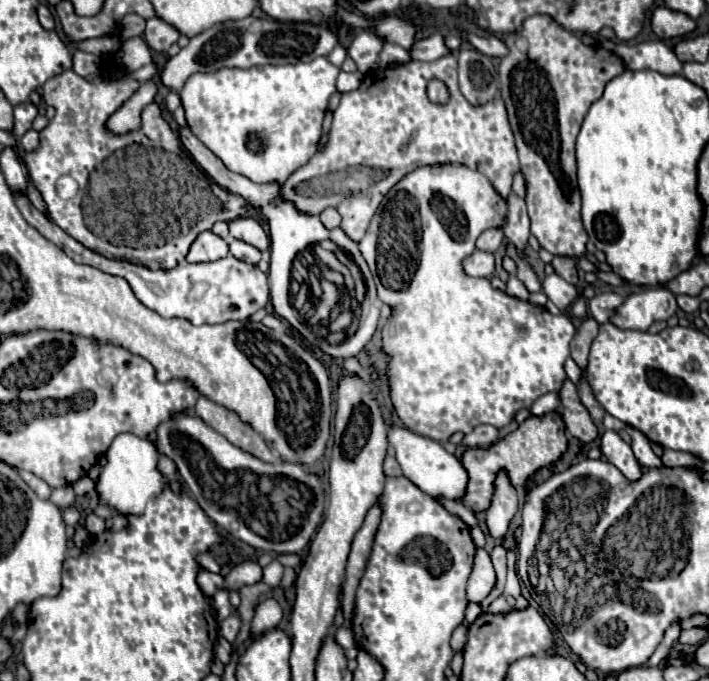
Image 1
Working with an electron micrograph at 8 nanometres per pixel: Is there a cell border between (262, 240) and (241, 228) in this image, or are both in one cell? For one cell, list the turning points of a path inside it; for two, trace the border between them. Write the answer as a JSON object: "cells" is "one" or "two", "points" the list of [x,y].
{"cells":"one","points":[[252,234]]}

